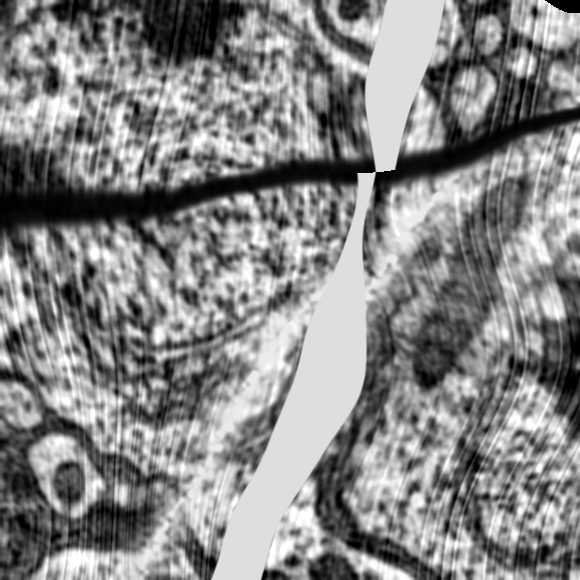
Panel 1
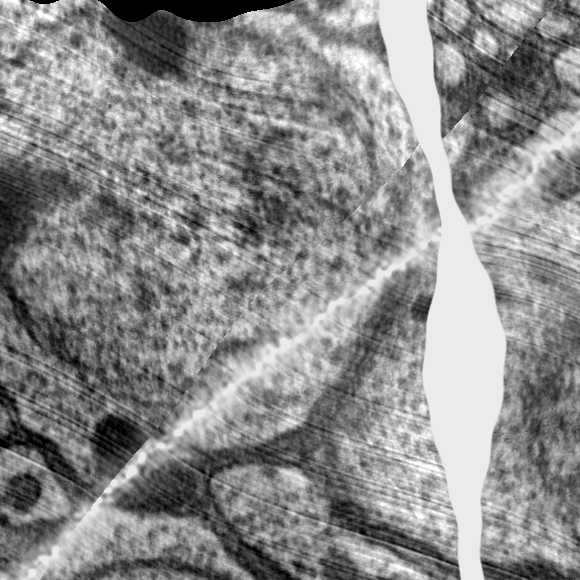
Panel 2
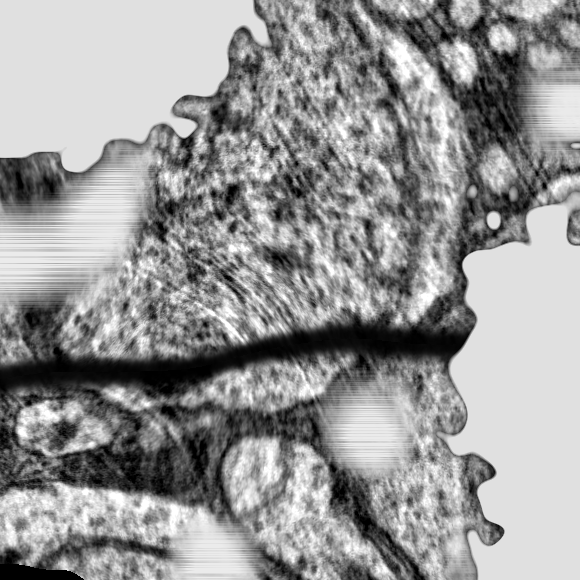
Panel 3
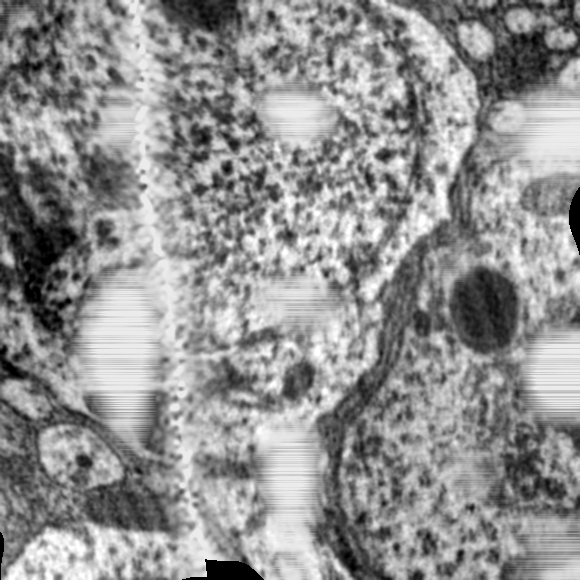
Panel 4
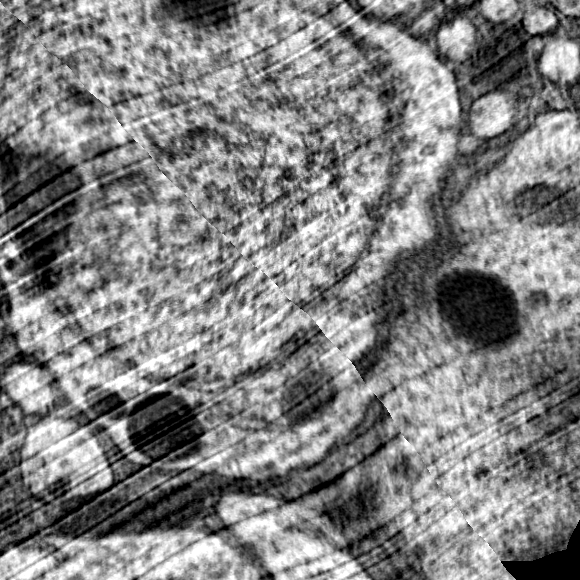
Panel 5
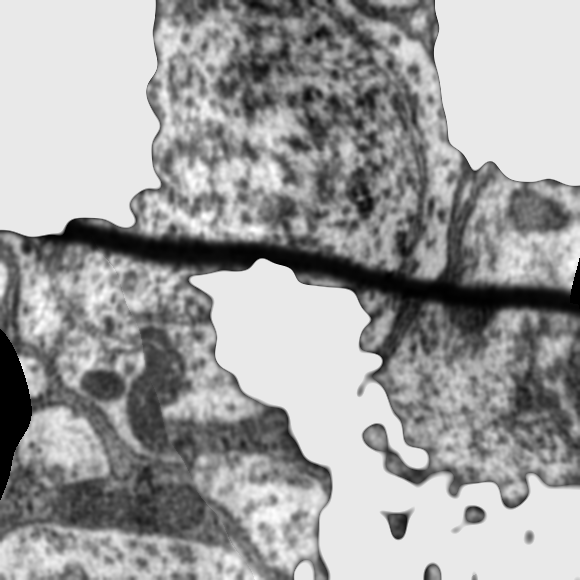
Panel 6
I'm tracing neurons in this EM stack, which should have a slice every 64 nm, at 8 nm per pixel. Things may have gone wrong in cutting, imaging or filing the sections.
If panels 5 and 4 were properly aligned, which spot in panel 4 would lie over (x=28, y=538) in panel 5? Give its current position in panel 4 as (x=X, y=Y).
(x=62, y=520)

